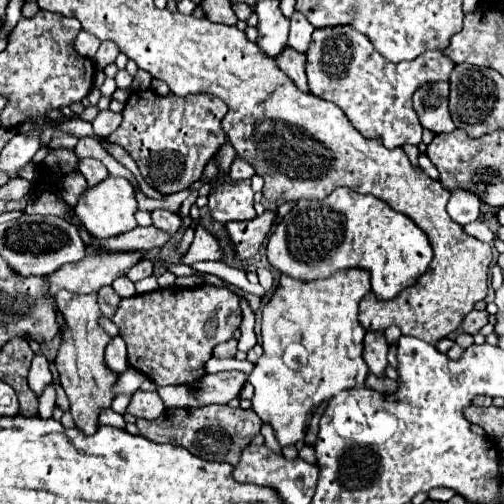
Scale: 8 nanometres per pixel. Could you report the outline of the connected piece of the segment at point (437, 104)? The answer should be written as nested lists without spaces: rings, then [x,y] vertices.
[[[445,81],[417,89],[413,95],[413,105],[417,109],[417,115],[421,115],[421,125],[425,129],[431,129],[433,133],[451,133],[455,129],[451,113],[447,109],[447,97],[449,83]]]

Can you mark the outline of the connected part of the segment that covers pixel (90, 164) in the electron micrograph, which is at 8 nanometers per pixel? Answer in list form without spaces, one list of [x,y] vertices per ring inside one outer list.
[[[81,159],[79,161],[79,171],[85,175],[89,185],[95,185],[97,181],[103,181],[109,175],[107,167],[97,159]]]

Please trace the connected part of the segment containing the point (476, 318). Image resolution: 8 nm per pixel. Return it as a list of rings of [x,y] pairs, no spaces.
[[[471,311],[465,321],[461,323],[461,331],[463,333],[469,333],[469,335],[475,335],[477,331],[481,331],[485,325],[487,325],[487,311]]]

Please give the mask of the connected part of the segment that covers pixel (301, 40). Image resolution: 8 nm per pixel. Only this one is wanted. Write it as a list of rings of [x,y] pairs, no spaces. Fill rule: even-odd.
[[[295,11],[293,17],[291,17],[291,33],[289,33],[289,45],[301,53],[307,51],[309,47],[309,41],[311,41],[311,33],[313,33],[313,25],[309,23],[309,19],[301,13],[301,11]]]

